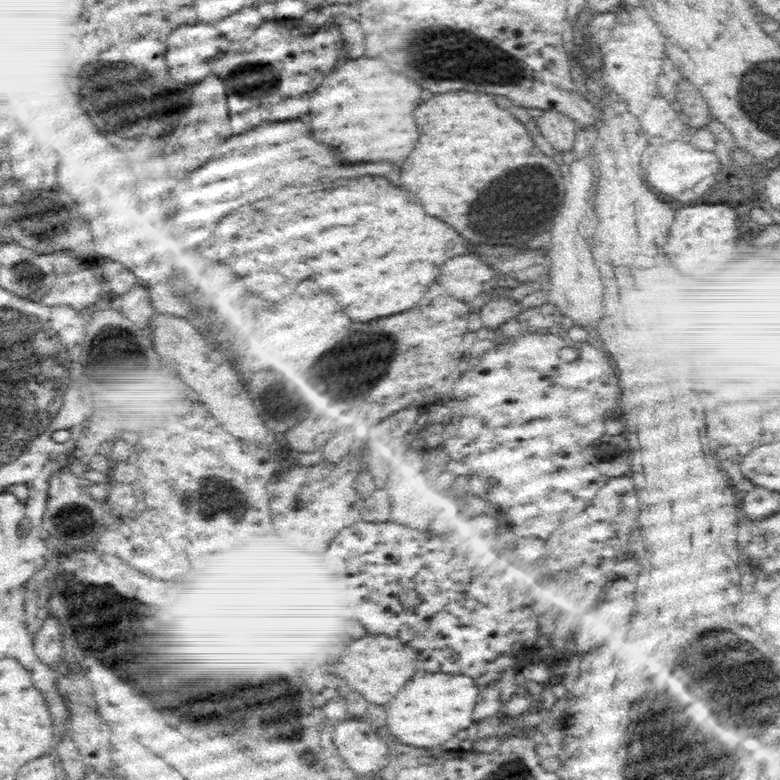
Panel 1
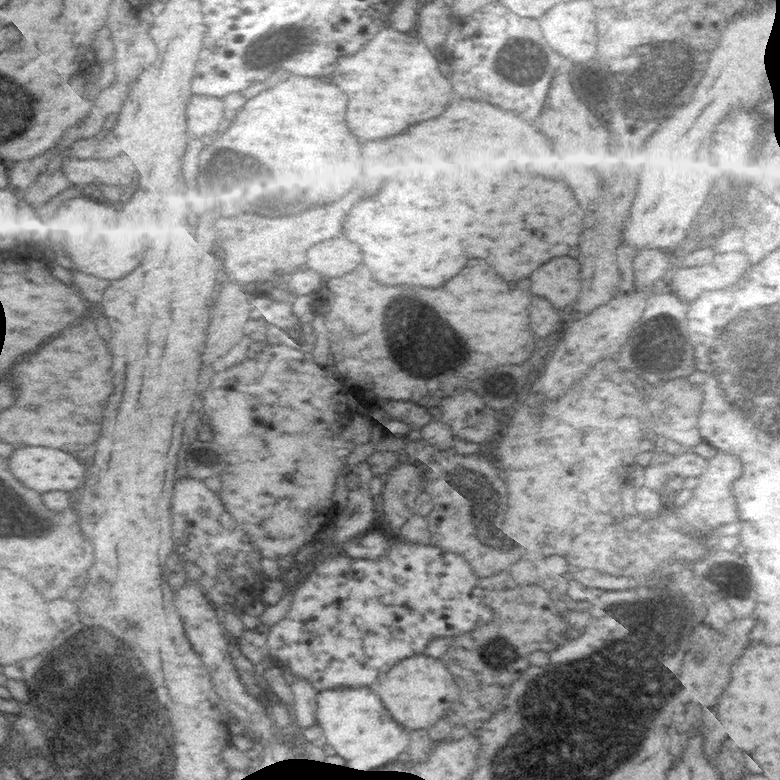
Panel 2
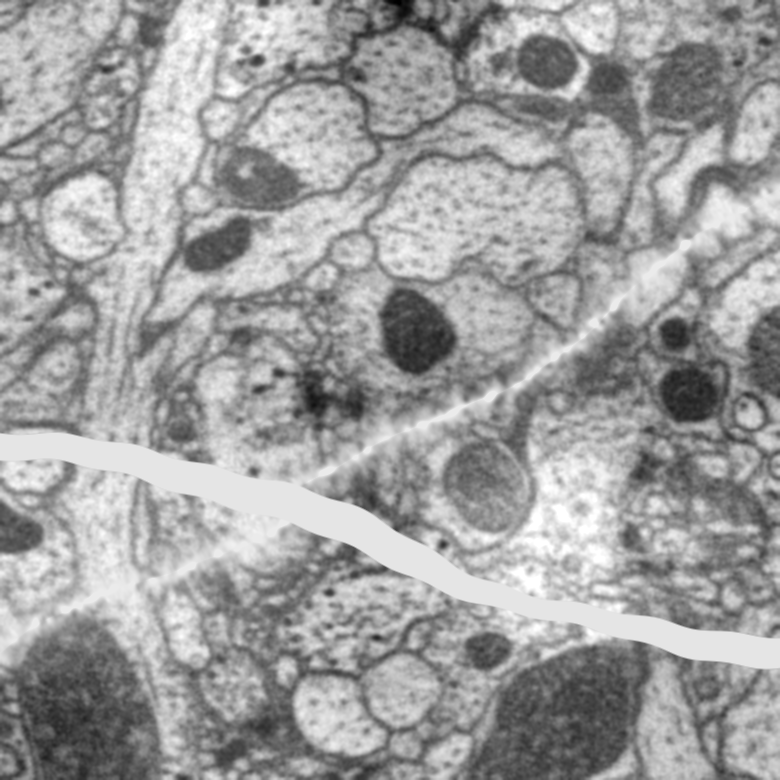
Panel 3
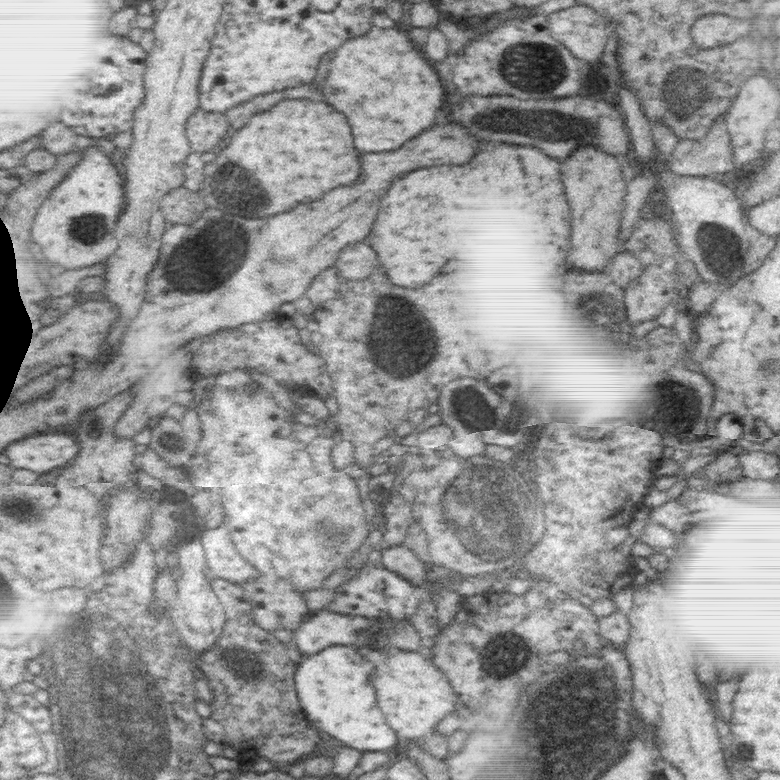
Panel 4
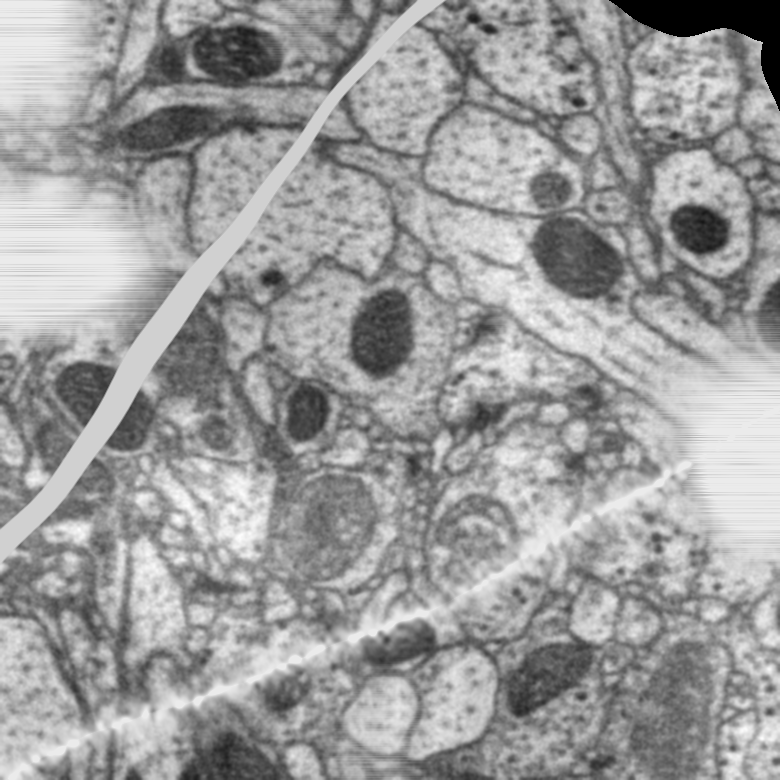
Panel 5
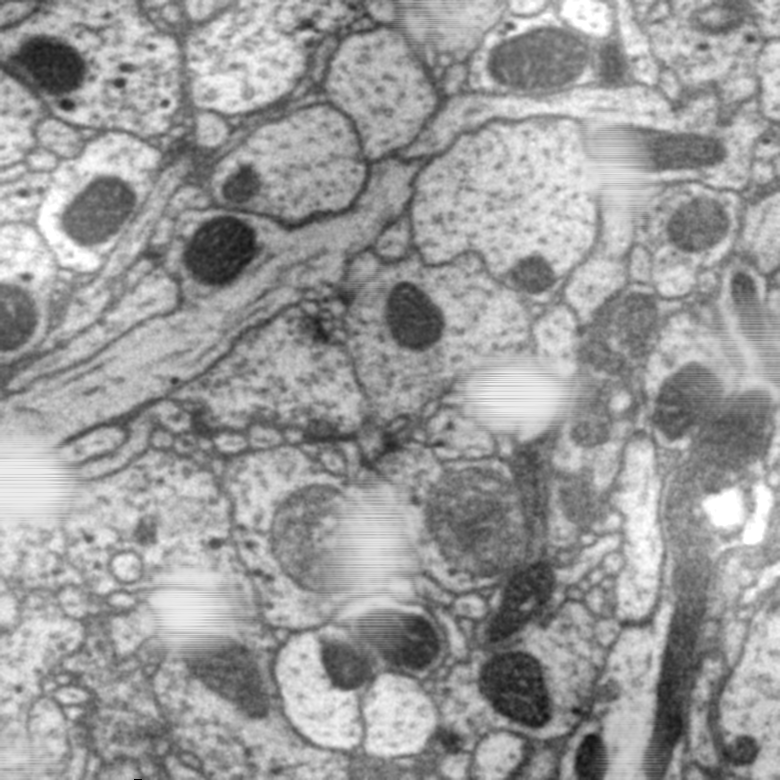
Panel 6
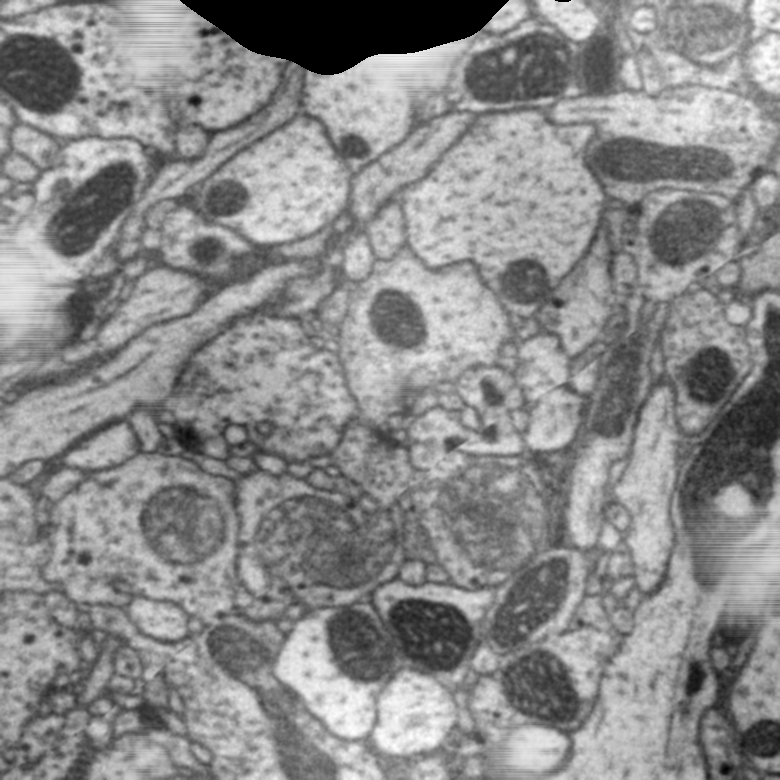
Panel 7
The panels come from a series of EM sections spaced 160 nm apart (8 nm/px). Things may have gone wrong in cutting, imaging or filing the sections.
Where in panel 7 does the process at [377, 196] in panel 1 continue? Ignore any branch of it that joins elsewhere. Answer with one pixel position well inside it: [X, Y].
[514, 194]

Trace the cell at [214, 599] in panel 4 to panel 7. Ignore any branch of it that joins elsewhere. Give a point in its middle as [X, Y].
[165, 621]

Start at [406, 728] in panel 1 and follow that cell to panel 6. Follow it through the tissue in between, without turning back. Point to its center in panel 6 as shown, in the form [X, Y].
[320, 673]

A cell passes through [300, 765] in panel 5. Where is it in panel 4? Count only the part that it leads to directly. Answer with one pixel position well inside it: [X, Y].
[481, 748]

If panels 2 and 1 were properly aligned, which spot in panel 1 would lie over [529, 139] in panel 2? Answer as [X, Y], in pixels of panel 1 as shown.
[236, 155]

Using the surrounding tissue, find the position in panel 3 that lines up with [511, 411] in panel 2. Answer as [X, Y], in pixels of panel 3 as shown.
[523, 400]

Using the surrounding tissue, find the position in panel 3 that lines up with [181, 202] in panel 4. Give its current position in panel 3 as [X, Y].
[193, 191]

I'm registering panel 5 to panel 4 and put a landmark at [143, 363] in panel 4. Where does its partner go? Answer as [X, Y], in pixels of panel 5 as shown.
[639, 366]

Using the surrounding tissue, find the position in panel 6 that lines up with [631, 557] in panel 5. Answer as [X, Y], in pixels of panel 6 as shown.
[146, 550]

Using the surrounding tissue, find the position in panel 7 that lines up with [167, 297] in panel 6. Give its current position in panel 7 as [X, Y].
[152, 307]

